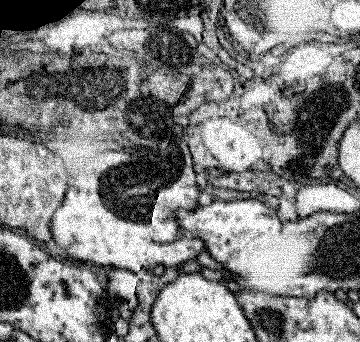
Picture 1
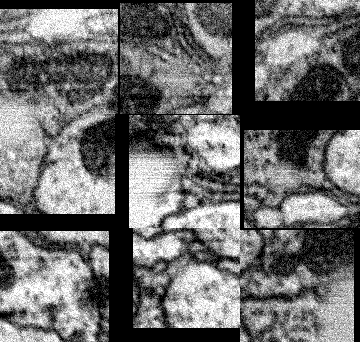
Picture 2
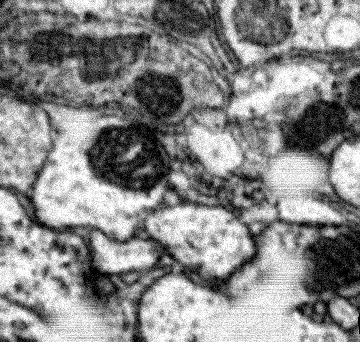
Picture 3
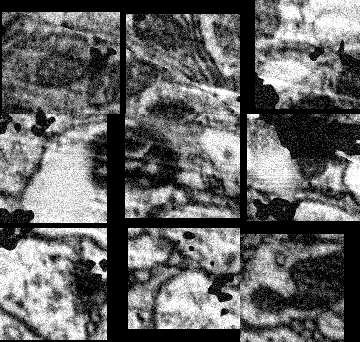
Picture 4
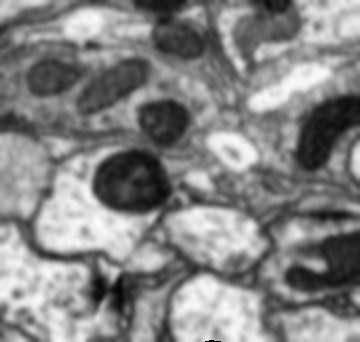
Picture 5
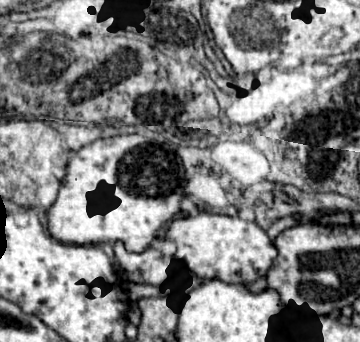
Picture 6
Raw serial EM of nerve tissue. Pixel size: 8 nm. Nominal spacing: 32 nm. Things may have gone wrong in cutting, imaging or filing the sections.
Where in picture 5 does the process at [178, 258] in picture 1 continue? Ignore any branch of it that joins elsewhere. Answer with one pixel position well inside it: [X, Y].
[148, 258]

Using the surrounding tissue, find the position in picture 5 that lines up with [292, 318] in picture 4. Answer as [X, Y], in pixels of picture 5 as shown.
[326, 294]

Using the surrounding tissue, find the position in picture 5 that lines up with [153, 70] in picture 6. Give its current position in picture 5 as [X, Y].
[161, 81]

